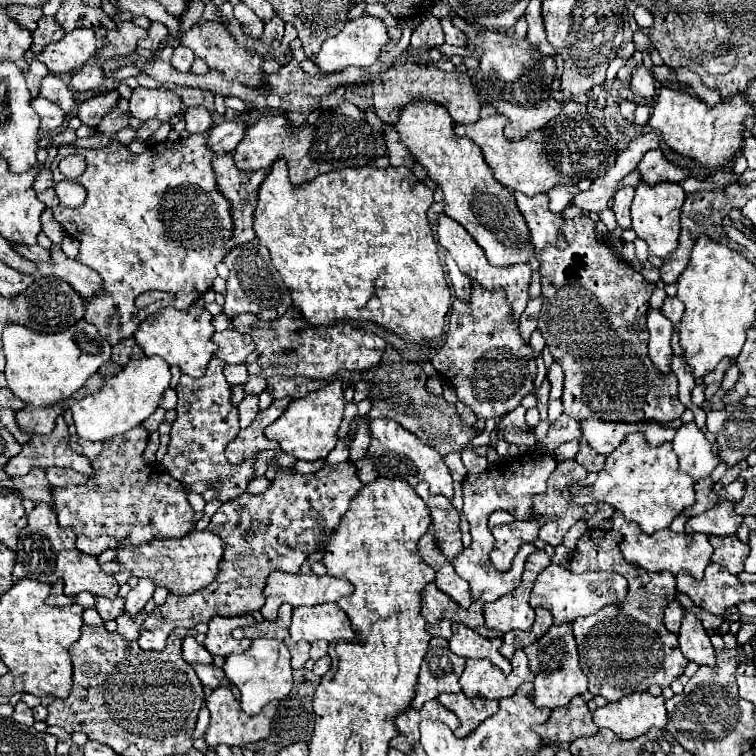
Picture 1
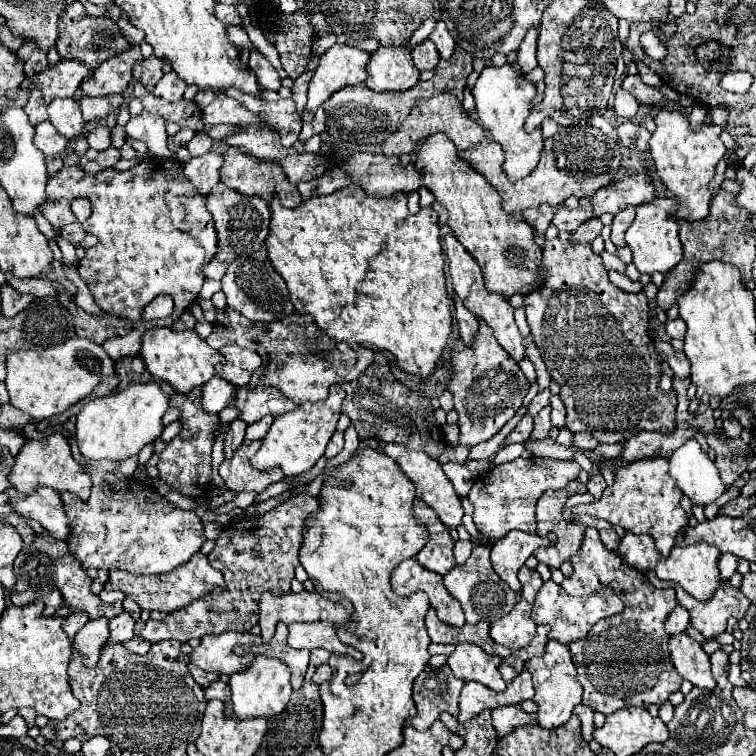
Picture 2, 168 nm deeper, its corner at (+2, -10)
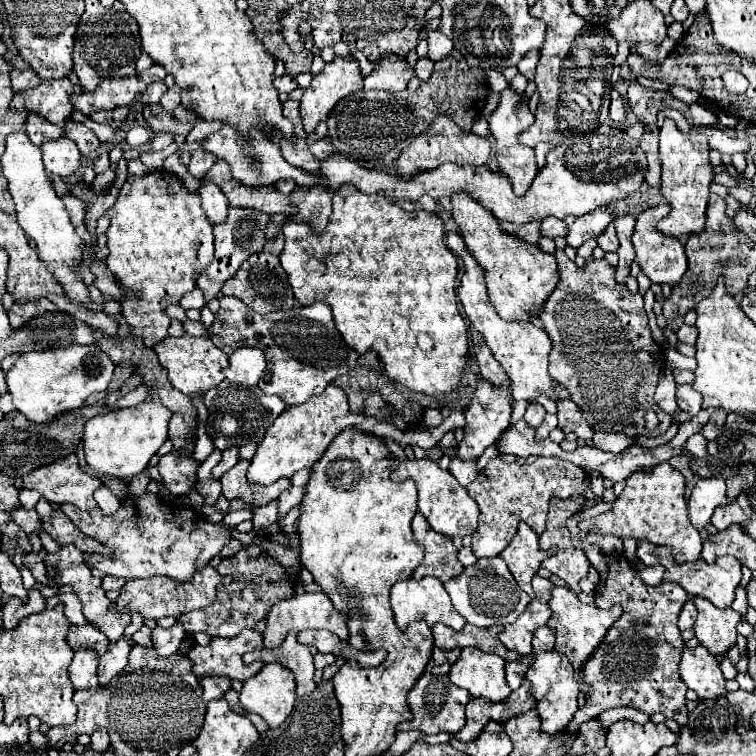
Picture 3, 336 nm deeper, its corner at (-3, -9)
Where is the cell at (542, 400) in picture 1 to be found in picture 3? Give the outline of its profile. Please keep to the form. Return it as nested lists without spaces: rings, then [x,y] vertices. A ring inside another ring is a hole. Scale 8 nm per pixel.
[[[547,413],[547,415],[545,415],[545,421],[537,427],[535,437],[539,437],[539,439],[547,439],[547,437],[549,437],[549,433],[551,433],[555,427],[557,427],[557,417]]]

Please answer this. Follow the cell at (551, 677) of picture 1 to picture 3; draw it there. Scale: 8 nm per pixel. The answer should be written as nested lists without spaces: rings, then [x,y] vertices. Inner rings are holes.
[[[557,651],[535,653],[535,661],[527,669],[525,679],[531,683],[531,697],[535,697],[535,701],[537,701],[541,729],[549,735],[565,731],[577,711],[577,695],[579,695],[579,685],[573,679],[573,667],[571,667],[569,659],[559,655]]]

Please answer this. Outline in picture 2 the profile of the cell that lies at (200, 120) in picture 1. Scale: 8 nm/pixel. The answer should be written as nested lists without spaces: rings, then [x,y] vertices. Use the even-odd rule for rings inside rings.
[[[196,132],[194,138],[186,144],[186,148],[188,148],[188,152],[190,152],[192,156],[202,156],[202,154],[210,152],[210,148],[212,148],[212,138],[210,138],[206,132]]]

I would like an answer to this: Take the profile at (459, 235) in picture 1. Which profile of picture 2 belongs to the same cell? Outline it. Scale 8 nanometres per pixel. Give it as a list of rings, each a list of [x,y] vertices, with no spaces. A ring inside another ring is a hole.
[[[446,234],[444,240],[444,252],[446,252],[446,258],[448,258],[448,270],[450,270],[450,278],[452,278],[452,286],[454,286],[454,292],[458,294],[458,298],[464,302],[464,306],[476,314],[478,318],[486,320],[490,328],[494,328],[494,336],[498,340],[498,344],[518,362],[526,356],[524,352],[524,344],[522,344],[522,338],[520,338],[520,332],[514,324],[514,308],[510,306],[508,298],[504,294],[494,294],[494,292],[488,292],[486,286],[484,286],[484,276],[480,272],[480,266],[478,262],[468,254],[468,250],[454,238],[454,234]]]

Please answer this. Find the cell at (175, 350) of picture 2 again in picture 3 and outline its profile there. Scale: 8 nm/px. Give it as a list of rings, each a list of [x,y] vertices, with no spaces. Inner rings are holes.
[[[185,333],[183,337],[165,337],[155,345],[155,353],[159,357],[161,367],[167,369],[171,385],[185,395],[197,395],[205,393],[211,387],[217,387],[225,379],[221,369],[229,365],[229,357],[221,349],[217,349],[207,335],[193,337]]]

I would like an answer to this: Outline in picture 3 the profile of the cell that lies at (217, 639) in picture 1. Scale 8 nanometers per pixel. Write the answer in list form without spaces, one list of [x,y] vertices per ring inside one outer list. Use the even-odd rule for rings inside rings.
[[[245,629],[235,637],[213,637],[209,645],[193,645],[187,651],[187,659],[193,663],[191,671],[197,677],[225,675],[229,679],[245,681],[259,673],[261,661],[251,665],[243,663],[243,655],[253,649],[263,649],[263,635],[255,629]]]

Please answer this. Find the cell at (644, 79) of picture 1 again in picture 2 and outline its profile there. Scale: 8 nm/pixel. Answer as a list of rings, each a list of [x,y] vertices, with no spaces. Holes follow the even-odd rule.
[[[618,90],[616,92],[616,98],[614,98],[614,108],[616,108],[616,114],[626,118],[626,120],[632,120],[638,110],[640,110],[640,104],[634,96],[630,96],[626,90]]]

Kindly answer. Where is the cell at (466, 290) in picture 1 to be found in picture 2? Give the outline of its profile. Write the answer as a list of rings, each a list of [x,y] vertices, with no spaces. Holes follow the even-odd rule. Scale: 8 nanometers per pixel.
[[[454,294],[452,296],[454,300],[454,306],[456,306],[456,322],[458,322],[458,330],[460,330],[460,336],[466,344],[472,344],[474,340],[474,334],[478,330],[478,318],[474,318],[474,314],[470,314],[466,310],[466,306],[462,304],[462,300]]]

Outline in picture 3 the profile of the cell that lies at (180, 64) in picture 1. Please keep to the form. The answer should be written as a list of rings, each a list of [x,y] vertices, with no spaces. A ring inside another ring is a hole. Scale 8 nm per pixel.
[[[173,85],[163,97],[161,97],[161,105],[165,111],[173,111],[179,105],[179,97],[181,97],[181,89],[179,85]]]

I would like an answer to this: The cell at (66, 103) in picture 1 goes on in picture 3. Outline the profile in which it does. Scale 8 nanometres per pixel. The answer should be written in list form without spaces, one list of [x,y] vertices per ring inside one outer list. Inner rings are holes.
[[[69,119],[65,123],[65,131],[67,131],[67,137],[77,143],[77,147],[79,147],[79,151],[81,151],[83,157],[91,155],[101,145],[101,141],[97,139],[97,135],[87,125],[83,125],[83,123],[75,123],[75,121]]]

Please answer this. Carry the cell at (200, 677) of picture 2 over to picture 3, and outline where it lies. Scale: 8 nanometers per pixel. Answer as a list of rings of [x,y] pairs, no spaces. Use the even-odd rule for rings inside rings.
[[[219,675],[203,677],[203,679],[201,679],[201,685],[203,685],[203,699],[205,699],[205,701],[223,699],[225,693],[231,689],[229,677],[219,677]]]

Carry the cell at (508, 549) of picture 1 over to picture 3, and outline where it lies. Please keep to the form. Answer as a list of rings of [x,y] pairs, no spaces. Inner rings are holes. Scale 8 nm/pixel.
[[[523,523],[523,525],[519,525],[519,531],[513,537],[513,541],[499,553],[505,559],[509,571],[513,573],[513,577],[517,579],[519,587],[525,593],[529,593],[531,597],[533,597],[531,579],[535,577],[535,573],[541,567],[543,559],[553,555],[551,549],[541,551],[539,545],[537,545],[537,539],[539,539],[537,533],[527,523]]]

